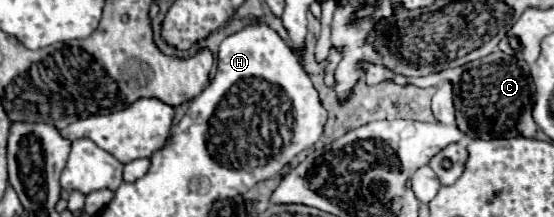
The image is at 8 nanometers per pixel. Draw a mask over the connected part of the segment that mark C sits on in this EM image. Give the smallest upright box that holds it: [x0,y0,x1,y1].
[361,51,537,139]

